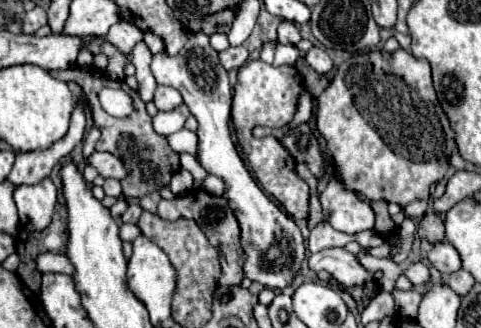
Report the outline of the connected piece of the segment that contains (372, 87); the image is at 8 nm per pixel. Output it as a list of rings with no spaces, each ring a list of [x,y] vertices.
[[[397,49],[395,53],[371,51],[371,53],[355,55],[349,61],[345,61],[341,67],[337,67],[331,85],[317,99],[317,115],[315,117],[317,117],[317,129],[327,141],[327,149],[329,149],[329,153],[331,153],[335,165],[337,165],[337,171],[339,171],[339,177],[341,177],[343,185],[351,191],[363,193],[371,201],[387,201],[387,203],[395,201],[401,207],[405,207],[407,203],[411,203],[415,199],[425,199],[427,201],[429,199],[429,187],[433,183],[441,181],[445,177],[447,169],[449,169],[449,155],[455,149],[455,135],[453,135],[453,129],[449,127],[449,121],[447,121],[443,109],[439,107],[439,101],[437,101],[437,95],[435,95],[435,89],[433,89],[433,81],[431,81],[431,65],[423,59],[413,57],[405,49]]]

